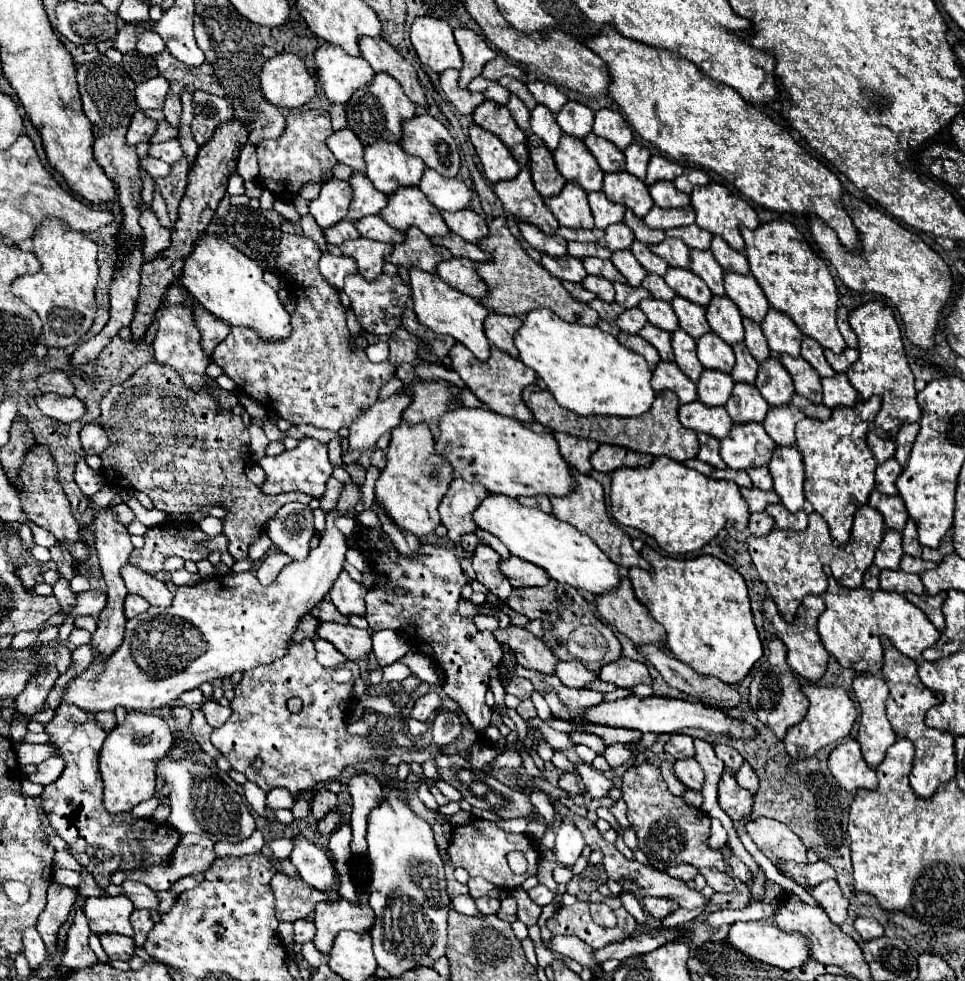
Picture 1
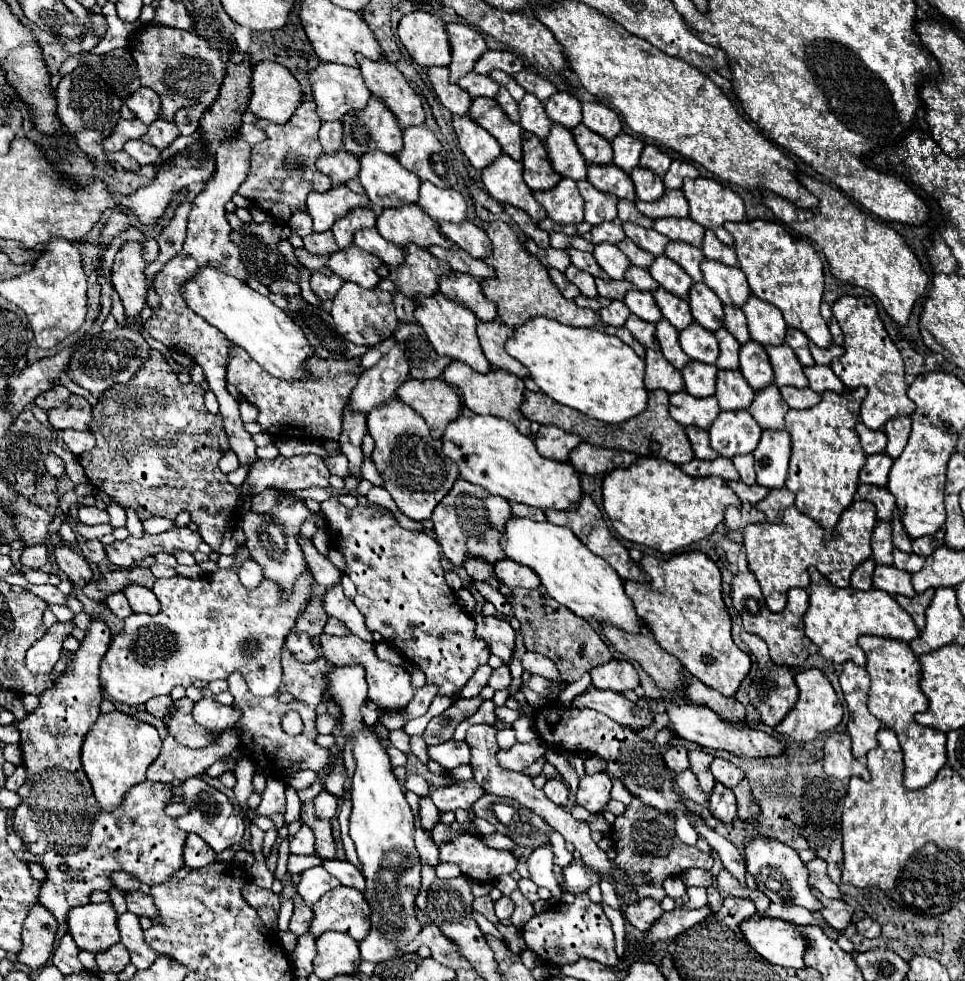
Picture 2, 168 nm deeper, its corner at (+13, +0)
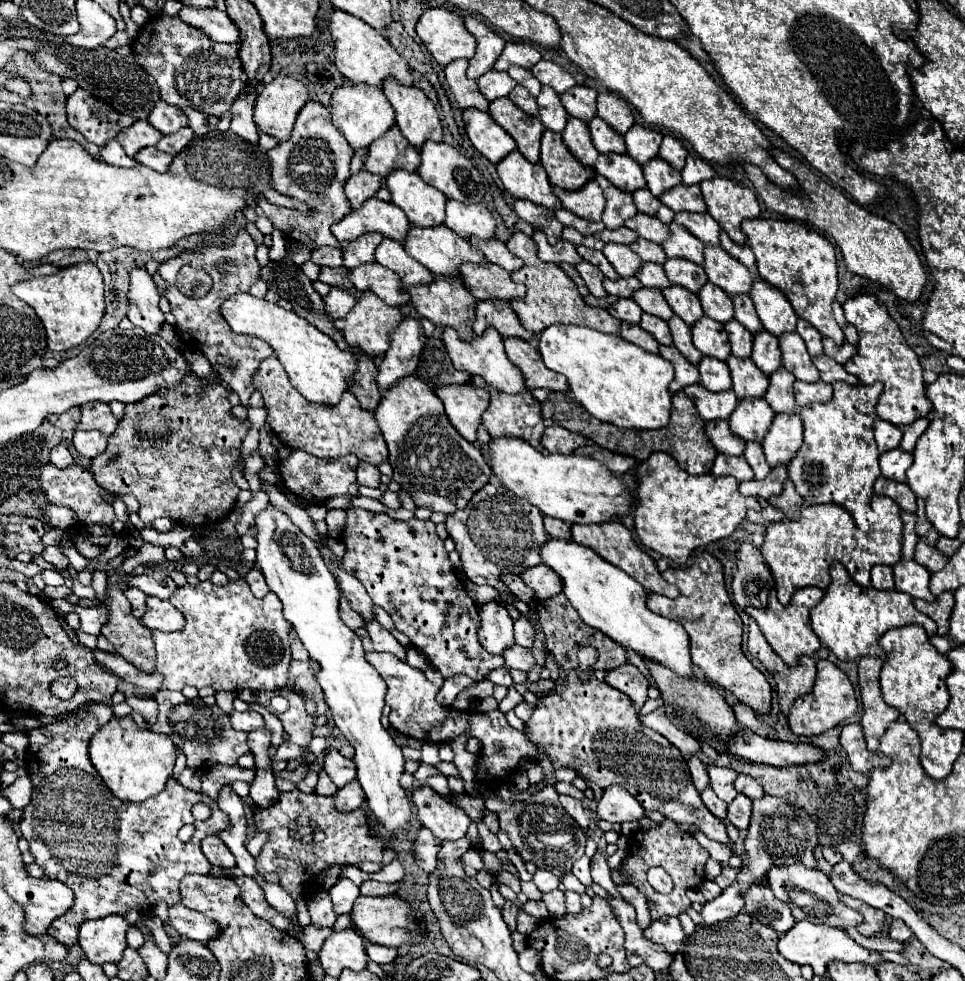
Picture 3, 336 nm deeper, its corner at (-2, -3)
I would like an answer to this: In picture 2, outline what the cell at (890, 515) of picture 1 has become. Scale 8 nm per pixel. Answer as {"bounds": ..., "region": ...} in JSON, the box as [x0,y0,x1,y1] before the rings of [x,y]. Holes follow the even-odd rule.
{"bounds":[859,485,895,521],"region":[[[859,485],[859,497],[865,501],[871,501],[877,507],[877,519],[879,521],[891,521],[893,509],[895,509],[895,497],[889,493],[887,487],[875,487],[875,485]]]}

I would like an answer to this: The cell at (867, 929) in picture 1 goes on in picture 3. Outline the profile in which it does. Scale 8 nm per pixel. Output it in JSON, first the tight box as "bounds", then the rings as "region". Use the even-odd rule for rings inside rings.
{"bounds":[890,920,912,942],"region":[[[892,920],[890,936],[896,938],[896,940],[902,940],[902,942],[908,942],[912,938],[912,930],[902,920]]]}

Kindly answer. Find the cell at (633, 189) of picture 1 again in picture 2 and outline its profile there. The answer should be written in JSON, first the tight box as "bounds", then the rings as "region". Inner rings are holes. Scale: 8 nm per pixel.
{"bounds":[587,163,635,201],"region":[[[609,163],[609,165],[589,165],[587,167],[587,181],[591,185],[595,185],[595,189],[615,195],[619,199],[631,199],[635,201],[635,185],[631,181],[631,177],[623,171],[617,169],[617,165]]]}

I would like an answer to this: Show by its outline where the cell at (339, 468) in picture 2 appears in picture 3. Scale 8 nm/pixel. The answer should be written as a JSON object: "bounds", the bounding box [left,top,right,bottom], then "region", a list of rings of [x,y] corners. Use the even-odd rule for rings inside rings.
{"bounds":[358,462,380,488],"region":[[[360,462],[360,466],[358,466],[358,482],[362,486],[378,488],[380,486],[380,472],[378,472],[378,468],[368,464],[368,462]]]}

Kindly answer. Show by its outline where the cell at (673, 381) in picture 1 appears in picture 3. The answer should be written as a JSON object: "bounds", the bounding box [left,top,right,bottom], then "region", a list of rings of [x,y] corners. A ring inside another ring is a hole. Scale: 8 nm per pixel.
{"bounds":[660,346,700,392],"region":[[[660,346],[660,356],[664,356],[666,360],[670,360],[674,364],[674,380],[670,382],[670,392],[678,392],[690,384],[700,382],[700,374],[698,368],[694,364],[690,364],[680,350],[676,350],[674,346]]]}

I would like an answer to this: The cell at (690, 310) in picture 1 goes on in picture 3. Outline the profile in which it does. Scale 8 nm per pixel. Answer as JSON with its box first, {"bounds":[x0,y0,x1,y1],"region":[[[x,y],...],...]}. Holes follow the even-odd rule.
{"bounds":[662,286,704,324],"region":[[[668,286],[662,290],[666,302],[670,304],[670,308],[674,310],[674,314],[678,314],[680,318],[684,318],[686,324],[694,324],[696,320],[700,320],[704,316],[702,312],[702,306],[700,306],[700,300],[696,294],[688,292],[686,288],[680,288],[680,286]]]}

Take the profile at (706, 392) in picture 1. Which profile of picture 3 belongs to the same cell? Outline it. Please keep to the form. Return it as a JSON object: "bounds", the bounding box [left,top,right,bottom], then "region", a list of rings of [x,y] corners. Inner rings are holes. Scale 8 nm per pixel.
{"bounds":[698,356,732,392],"region":[[[704,356],[698,364],[700,368],[700,378],[702,378],[702,386],[712,390],[712,392],[722,392],[732,388],[730,384],[730,372],[728,372],[728,364],[710,356]]]}

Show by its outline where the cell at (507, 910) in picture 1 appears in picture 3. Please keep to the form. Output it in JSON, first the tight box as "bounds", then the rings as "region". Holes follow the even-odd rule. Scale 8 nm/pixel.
{"bounds":[524,900,548,920],"region":[[[538,900],[538,902],[526,902],[526,904],[524,904],[524,910],[526,910],[530,916],[538,918],[538,920],[546,920],[546,918],[548,918],[548,910],[546,910],[546,904],[544,904],[542,900]]]}

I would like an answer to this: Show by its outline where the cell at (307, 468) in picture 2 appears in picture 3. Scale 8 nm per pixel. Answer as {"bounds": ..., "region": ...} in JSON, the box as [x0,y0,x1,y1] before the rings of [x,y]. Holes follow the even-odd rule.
{"bounds":[278,450,360,504],"region":[[[292,450],[286,460],[280,462],[278,472],[284,482],[284,486],[304,498],[308,504],[314,502],[324,502],[326,498],[334,496],[360,496],[358,494],[358,482],[356,482],[356,468],[358,468],[358,458],[354,454],[348,454],[344,458],[316,458],[308,452],[302,450]]]}

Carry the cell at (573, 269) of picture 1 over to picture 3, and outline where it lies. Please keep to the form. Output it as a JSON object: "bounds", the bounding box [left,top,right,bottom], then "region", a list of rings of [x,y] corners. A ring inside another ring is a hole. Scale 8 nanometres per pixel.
{"bounds":[532,230,582,266],"region":[[[536,230],[532,238],[538,244],[538,258],[544,260],[544,262],[556,262],[556,264],[568,262],[572,266],[582,262],[582,256],[576,252],[576,248],[568,240],[564,240],[564,238],[558,240],[554,246],[548,244],[544,232],[540,232],[540,230]]]}

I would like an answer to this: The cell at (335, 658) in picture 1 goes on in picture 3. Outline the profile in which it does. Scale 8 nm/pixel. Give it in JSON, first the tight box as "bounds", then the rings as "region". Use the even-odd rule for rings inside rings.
{"bounds":[288,632,310,660],"region":[[[290,632],[288,638],[290,638],[290,652],[292,652],[292,658],[296,658],[296,660],[308,660],[310,656],[308,656],[304,644],[300,644],[300,638],[296,636],[296,632]]]}

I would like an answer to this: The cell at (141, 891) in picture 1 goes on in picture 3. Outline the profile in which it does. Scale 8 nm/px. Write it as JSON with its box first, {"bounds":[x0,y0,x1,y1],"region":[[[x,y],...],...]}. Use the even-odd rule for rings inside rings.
{"bounds":[168,904,220,942],"region":[[[182,904],[170,908],[168,924],[172,928],[176,928],[180,936],[188,936],[188,938],[200,940],[200,942],[214,940],[220,934],[220,926],[214,920],[208,920],[200,912],[184,908]]]}

